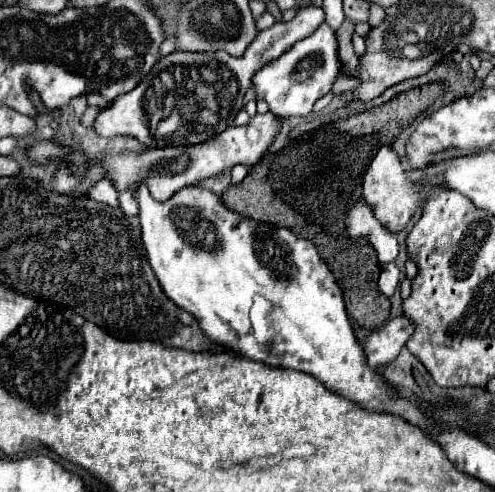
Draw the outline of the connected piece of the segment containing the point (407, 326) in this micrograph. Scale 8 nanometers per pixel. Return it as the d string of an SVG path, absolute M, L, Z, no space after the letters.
M405 314L391 318L385 326L371 332L363 340L363 348L367 352L367 362L375 368L387 366L389 362L393 362L397 358L399 350L407 344L407 340L411 338L413 332L415 332L415 324Z

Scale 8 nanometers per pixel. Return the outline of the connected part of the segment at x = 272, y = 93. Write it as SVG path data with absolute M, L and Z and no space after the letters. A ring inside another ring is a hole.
M323 22L311 36L295 42L279 58L261 66L253 76L253 88L257 98L263 98L275 116L307 116L313 110L313 104L331 90L339 70L341 64L337 56L335 32Z

